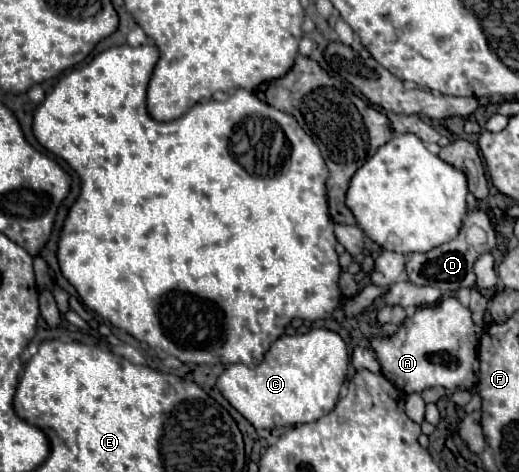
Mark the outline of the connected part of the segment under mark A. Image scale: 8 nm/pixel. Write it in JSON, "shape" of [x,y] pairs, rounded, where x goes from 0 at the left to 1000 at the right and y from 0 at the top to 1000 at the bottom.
{"shape":[[[877,627],[854,631],[838,648],[811,648],[800,657],[796,669],[788,669],[773,691],[769,691],[769,712],[765,703],[750,720],[715,720],[715,733],[726,750],[726,763],[734,767],[738,797],[750,801],[773,831],[811,831],[827,818],[854,818],[861,826],[877,822],[919,822],[919,792],[923,792],[923,763],[919,763],[919,729],[927,716],[927,695],[911,682],[908,657],[892,648]]]}

